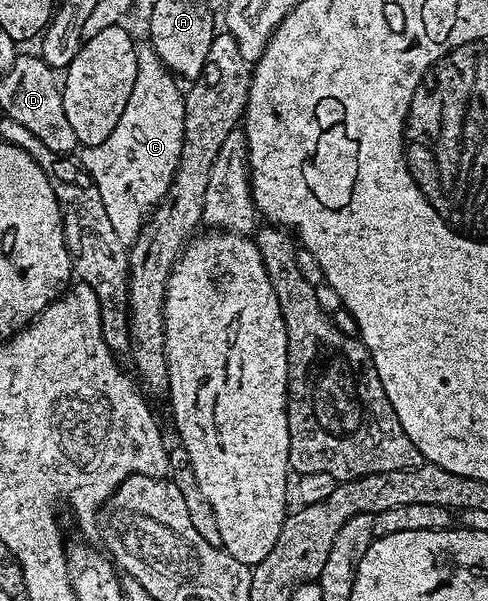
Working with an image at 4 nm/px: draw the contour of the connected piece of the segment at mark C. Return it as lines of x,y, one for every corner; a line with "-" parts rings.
151,47
141,48
136,54
138,59
138,75
134,79
134,91
128,100
126,111
122,111
122,119
118,119
118,127
110,131
108,138
97,145
89,145
79,154
78,160
94,179
98,187
98,195
102,195
102,204
106,207
106,216
122,239
125,247
136,242
140,230
144,228
150,214
159,205
168,185
176,174
176,164
184,142
184,93
176,86
177,78
164,65
162,59

